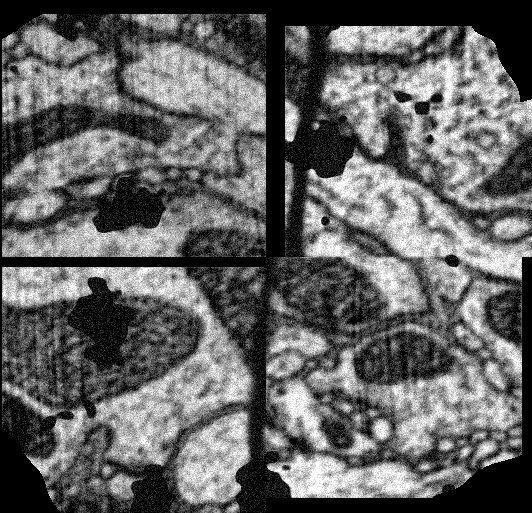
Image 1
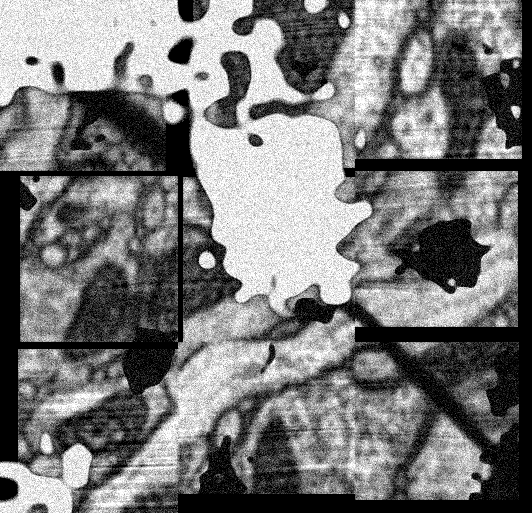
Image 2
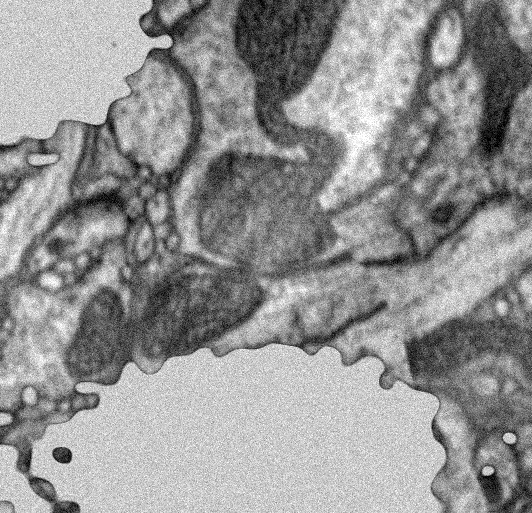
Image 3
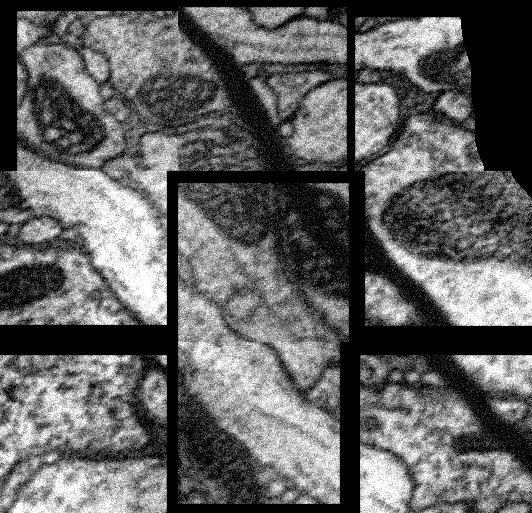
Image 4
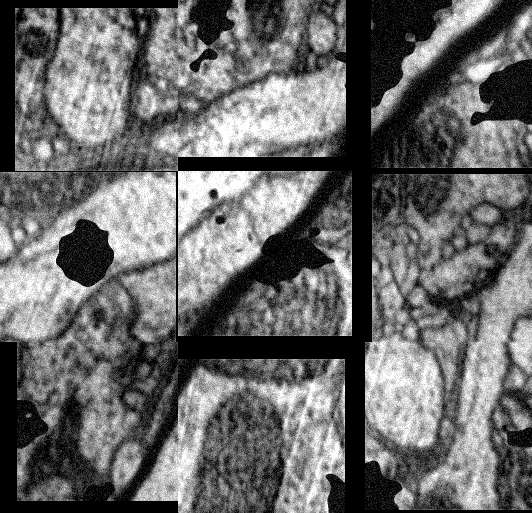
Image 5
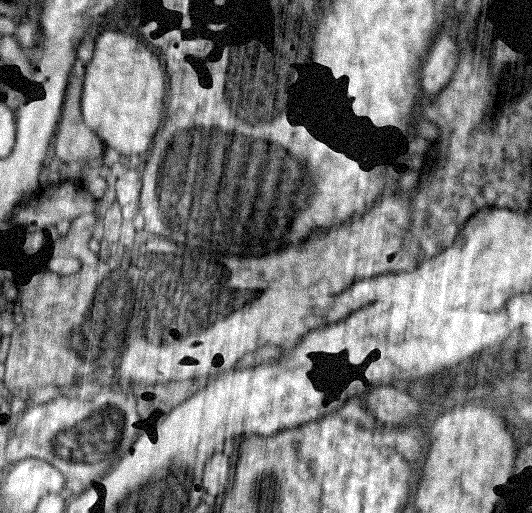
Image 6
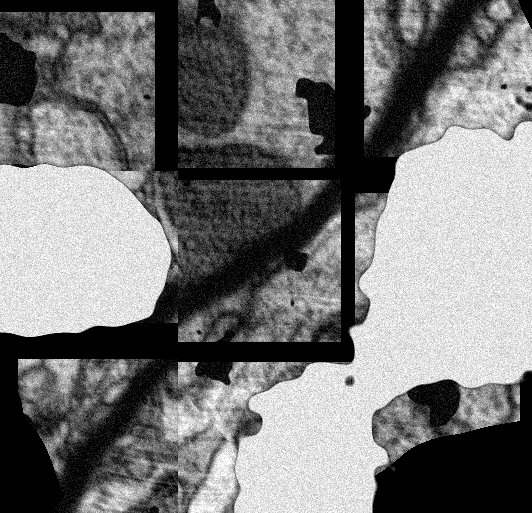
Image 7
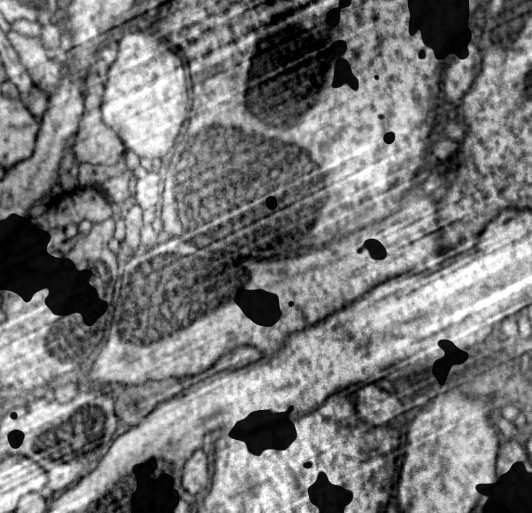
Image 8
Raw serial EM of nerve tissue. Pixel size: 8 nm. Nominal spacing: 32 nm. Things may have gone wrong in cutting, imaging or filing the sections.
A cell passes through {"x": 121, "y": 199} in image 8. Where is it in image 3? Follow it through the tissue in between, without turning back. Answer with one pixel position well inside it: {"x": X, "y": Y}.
{"x": 135, "y": 208}

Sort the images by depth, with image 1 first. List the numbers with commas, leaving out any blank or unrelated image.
1, 2, 3, 4, 5, 6, 7, 8

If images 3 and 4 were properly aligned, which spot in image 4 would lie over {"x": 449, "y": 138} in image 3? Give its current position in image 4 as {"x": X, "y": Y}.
{"x": 449, "y": 402}

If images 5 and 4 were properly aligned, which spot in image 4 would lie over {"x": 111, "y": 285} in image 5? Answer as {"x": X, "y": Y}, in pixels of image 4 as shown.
{"x": 316, "y": 399}

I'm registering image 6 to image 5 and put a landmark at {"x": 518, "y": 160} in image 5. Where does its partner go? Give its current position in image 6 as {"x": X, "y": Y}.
{"x": 24, "y": 307}

